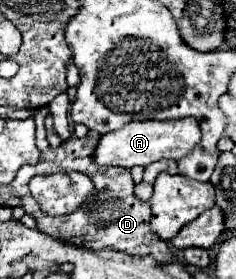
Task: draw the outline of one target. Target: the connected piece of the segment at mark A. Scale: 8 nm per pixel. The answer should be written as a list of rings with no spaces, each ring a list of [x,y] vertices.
[[[185,117],[185,119],[175,119],[175,121],[133,121],[127,123],[125,127],[101,135],[95,153],[93,153],[93,163],[97,165],[119,165],[125,169],[131,169],[135,165],[147,167],[159,159],[175,159],[179,161],[191,149],[201,141],[199,125],[195,119]]]

